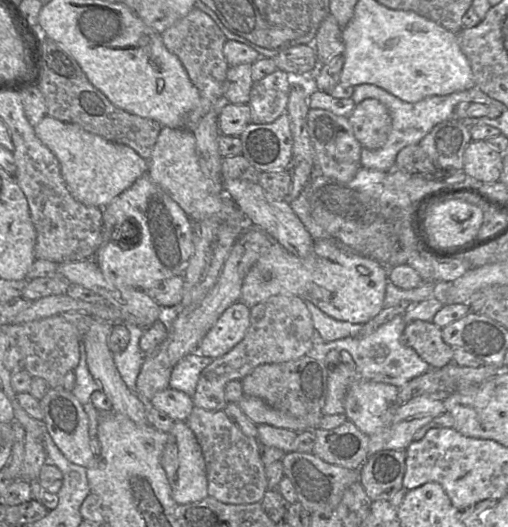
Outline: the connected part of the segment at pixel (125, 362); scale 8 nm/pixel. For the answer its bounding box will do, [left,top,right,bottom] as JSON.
[113,322,145,391]

